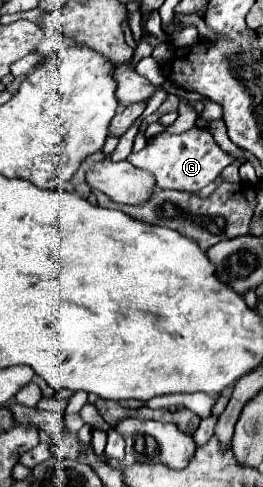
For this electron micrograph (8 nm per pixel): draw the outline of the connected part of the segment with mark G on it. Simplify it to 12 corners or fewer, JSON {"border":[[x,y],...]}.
{"border":[[209,129],[159,133],[127,159],[161,189],[215,183],[237,161]]}

